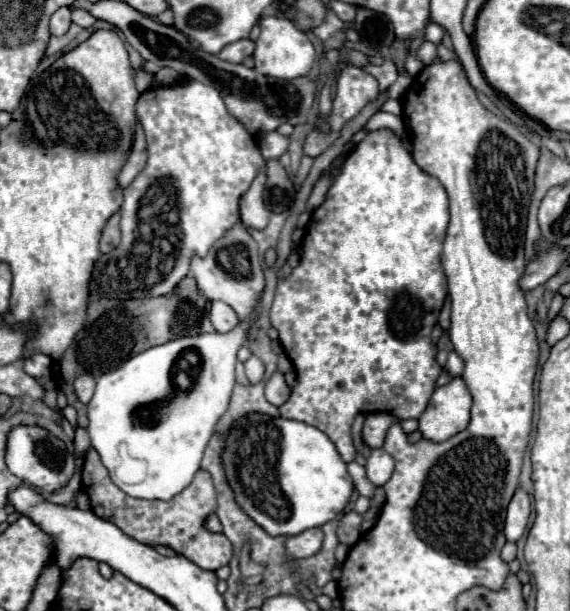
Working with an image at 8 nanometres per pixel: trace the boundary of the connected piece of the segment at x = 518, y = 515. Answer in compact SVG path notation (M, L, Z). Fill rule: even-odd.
M518 487L510 505L508 505L508 515L506 515L506 525L504 525L504 533L508 541L518 541L528 525L532 513L532 501L530 495Z

